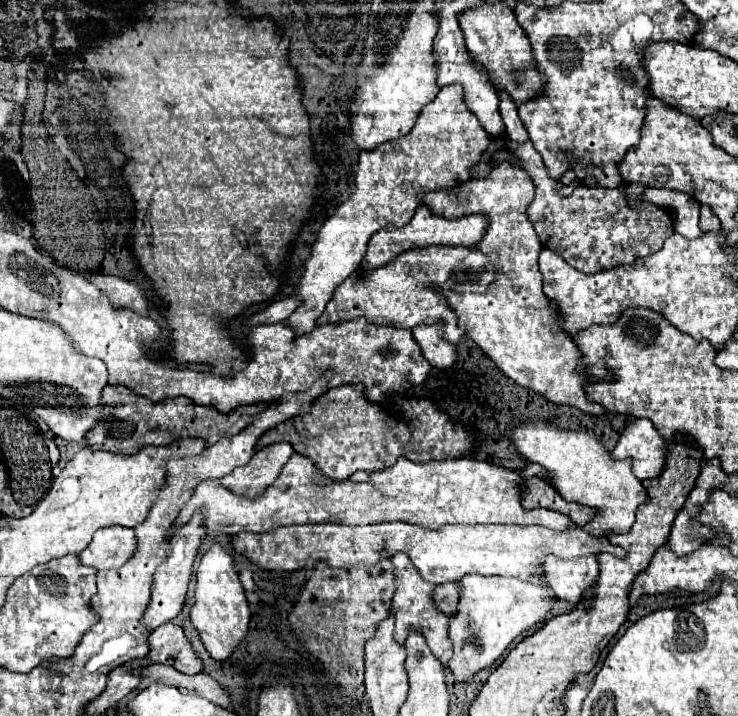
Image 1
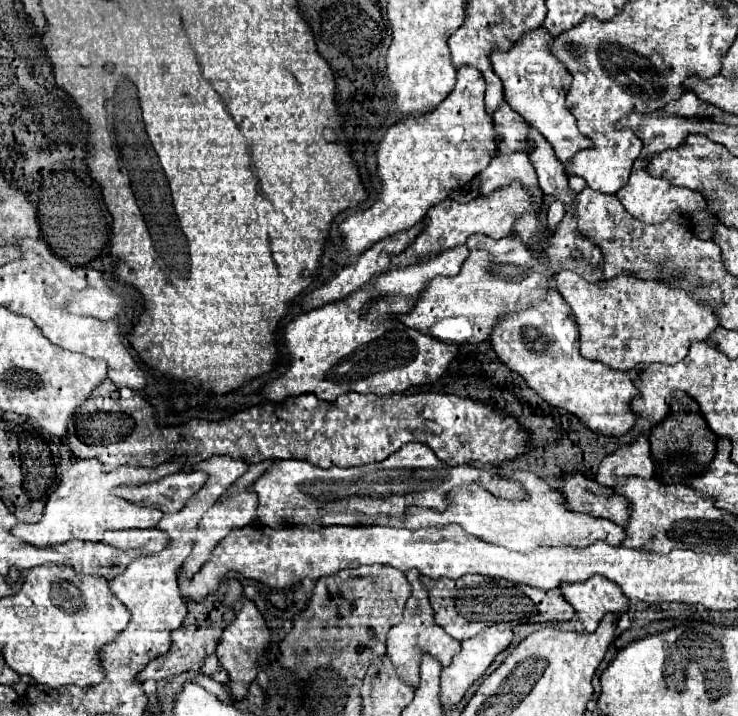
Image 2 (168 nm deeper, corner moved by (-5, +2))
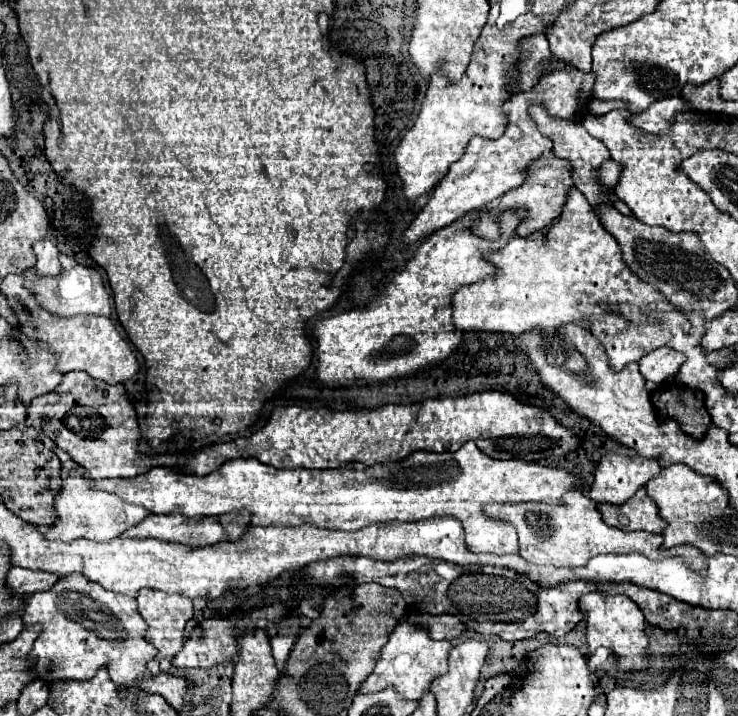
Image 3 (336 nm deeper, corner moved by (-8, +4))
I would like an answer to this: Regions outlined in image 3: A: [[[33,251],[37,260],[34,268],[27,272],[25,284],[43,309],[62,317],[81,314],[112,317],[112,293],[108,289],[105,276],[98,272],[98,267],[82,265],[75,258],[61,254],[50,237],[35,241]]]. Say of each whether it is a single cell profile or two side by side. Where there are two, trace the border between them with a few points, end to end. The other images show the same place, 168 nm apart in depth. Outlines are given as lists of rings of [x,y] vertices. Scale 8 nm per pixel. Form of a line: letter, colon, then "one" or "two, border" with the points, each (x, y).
A: two, border (61, 254), (58, 257), (62, 269), (55, 276), (40, 276), (33, 268)

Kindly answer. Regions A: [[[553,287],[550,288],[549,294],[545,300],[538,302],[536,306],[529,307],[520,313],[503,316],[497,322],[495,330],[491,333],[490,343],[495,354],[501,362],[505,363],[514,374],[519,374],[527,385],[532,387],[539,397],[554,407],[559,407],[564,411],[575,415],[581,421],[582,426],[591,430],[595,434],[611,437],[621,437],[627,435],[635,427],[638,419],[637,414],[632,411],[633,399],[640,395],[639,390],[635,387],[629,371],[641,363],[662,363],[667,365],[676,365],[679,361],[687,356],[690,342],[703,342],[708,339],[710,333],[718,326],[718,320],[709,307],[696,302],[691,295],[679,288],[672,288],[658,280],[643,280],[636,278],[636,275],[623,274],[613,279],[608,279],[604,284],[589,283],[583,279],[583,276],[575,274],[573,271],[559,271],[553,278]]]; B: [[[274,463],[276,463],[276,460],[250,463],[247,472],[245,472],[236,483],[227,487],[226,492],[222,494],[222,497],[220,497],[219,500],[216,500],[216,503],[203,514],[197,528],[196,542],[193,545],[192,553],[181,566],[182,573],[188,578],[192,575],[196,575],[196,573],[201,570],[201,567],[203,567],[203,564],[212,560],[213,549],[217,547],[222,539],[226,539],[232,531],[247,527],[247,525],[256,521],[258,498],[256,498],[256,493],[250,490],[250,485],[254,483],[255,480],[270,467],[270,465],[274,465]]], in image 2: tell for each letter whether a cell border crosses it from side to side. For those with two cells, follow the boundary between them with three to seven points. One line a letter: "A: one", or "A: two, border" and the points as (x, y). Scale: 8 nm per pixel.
A: two, border (554, 286), (574, 316), (579, 352), (586, 358), (600, 362), (611, 369), (628, 372)
B: one

